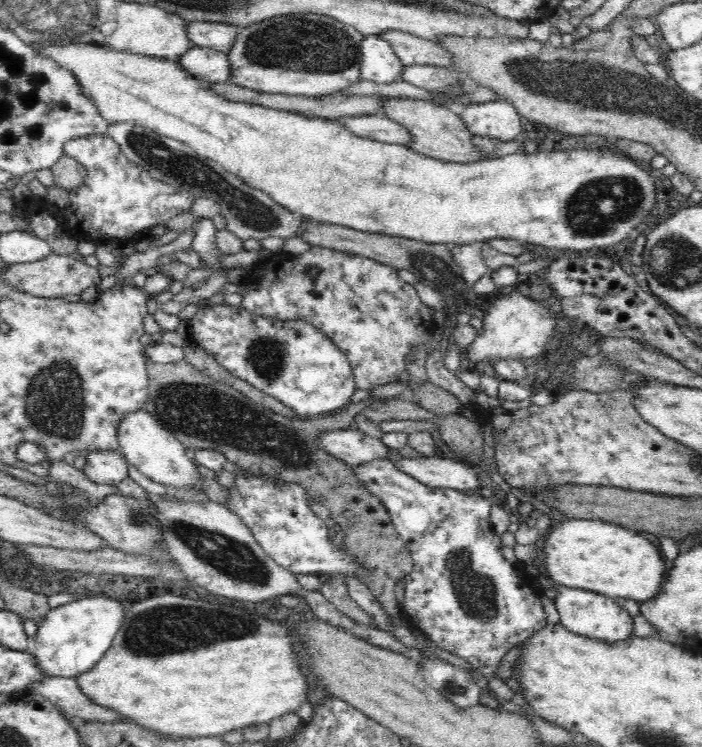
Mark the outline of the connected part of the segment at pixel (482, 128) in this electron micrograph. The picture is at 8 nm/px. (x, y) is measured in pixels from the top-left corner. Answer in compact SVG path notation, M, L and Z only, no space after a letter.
M500 98L466 105L460 119L473 136L490 136L497 141L509 142L520 136L520 117L514 104Z

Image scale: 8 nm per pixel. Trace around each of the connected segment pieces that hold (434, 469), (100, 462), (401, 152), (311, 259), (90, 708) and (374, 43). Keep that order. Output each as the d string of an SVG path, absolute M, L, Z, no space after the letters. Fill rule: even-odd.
M398 454L390 459L398 470L432 488L466 491L480 486L479 470L466 461L436 456L405 458Z
M121 450L87 452L83 471L96 484L114 485L129 476L128 462Z
M32 43L30 45L38 54L41 54L42 56L47 56L48 58L55 60L59 64L59 66L61 66L62 68L65 68L66 70L69 70L75 76L75 78L77 78L77 82L79 82L80 88L82 89L82 94L88 100L90 100L90 102L92 102L94 106L96 106L96 108L98 109L99 115L102 116L104 120L108 121L109 126L117 124L117 123L127 123L130 125L134 125L136 127L143 127L148 130L154 130L154 133L158 135L166 136L166 137L169 137L170 139L178 140L188 145L188 147L194 148L194 152L198 153L198 155L202 157L206 157L206 159L211 159L218 162L218 164L222 165L222 167L224 167L226 171L236 175L236 177L238 177L240 180L244 180L245 183L248 184L248 186L262 190L262 192L270 196L270 199L273 199L276 203L280 204L283 208L286 208L288 211L298 212L305 219L314 220L315 222L337 224L338 226L353 228L354 230L360 230L362 232L381 232L382 234L387 234L390 236L401 236L402 238L420 240L422 242L426 242L430 244L442 243L442 244L448 245L449 243L454 243L458 245L466 245L466 244L472 244L472 242L490 241L491 239L516 239L517 241L520 241L522 244L529 245L532 249L536 249L536 250L544 250L544 251L550 251L550 252L551 251L556 252L556 250L558 250L558 252L562 252L562 250L564 250L564 252L566 252L566 250L570 250L570 252L574 252L574 250L578 250L578 254L580 254L581 252L584 252L584 251L589 252L590 249L594 250L598 247L604 248L607 246L612 246L613 244L616 244L617 242L624 240L630 234L632 229L635 229L636 226L638 226L638 224L642 224L642 222L644 222L644 218L646 218L646 216L648 216L648 214L650 214L650 212L653 210L653 207L656 206L657 190L656 190L655 180L652 179L652 177L650 177L650 175L648 175L646 172L644 172L644 170L642 170L642 168L640 168L636 164L636 162L634 162L632 159L628 158L627 156L624 156L623 154L619 154L615 150L614 152L610 152L610 149L608 148L605 149L606 152L604 152L604 154L602 154L600 150L572 150L572 152L527 152L527 153L511 153L511 154L508 154L507 156L485 159L485 160L474 162L474 163L446 163L445 161L442 161L442 160L435 160L434 158L423 156L422 154L419 154L418 152L415 152L414 150L411 150L410 148L407 148L407 146L403 146L400 144L393 144L393 143L384 143L384 142L376 141L376 140L369 140L368 138L360 138L358 136L355 136L351 132L351 130L347 128L346 126L343 126L342 124L338 124L336 120L323 119L320 117L309 117L306 115L302 115L302 114L298 114L298 113L294 113L294 112L290 112L290 111L286 111L282 109L266 108L262 105L256 105L256 104L252 105L250 103L245 103L242 101L232 101L216 93L216 91L214 91L214 89L210 87L210 84L205 83L201 81L200 79L196 79L196 77L192 76L192 74L186 72L186 70L182 68L182 65L180 65L180 60L163 59L163 58L155 57L155 56L132 54L130 52L120 52L110 47L95 45L94 43L68 43L68 44L62 44L62 45L58 45L58 43L54 43L54 44L48 43L47 45L44 45L44 43Z
M311 245L310 248L301 255L290 255L288 253L276 253L273 255L273 258L268 259L265 264L260 263L259 265L254 265L254 270L252 275L248 275L241 283L242 285L254 284L255 288L253 291L248 291L247 293L242 293L243 295L243 304L242 306L246 310L256 313L260 316L270 317L278 320L301 320L308 324L314 325L320 331L326 333L336 346L342 351L342 354L347 356L347 359L350 361L353 375L355 378L355 383L357 388L362 390L369 390L376 388L382 384L388 384L389 382L394 382L395 380L400 380L406 378L406 355L410 354L412 348L418 348L418 345L426 343L431 339L432 334L436 332L436 327L434 319L432 319L433 309L428 308L420 301L420 297L414 289L414 285L403 282L398 278L398 269L390 267L386 264L381 264L375 262L372 259L366 258L365 256L360 256L352 252L342 252L339 250L332 250L331 248L322 248L320 246ZM313 267L318 267L320 269L320 274L318 276L309 276L308 270Z
M50 677L42 682L34 682L26 688L29 692L40 694L45 696L52 704L56 704L59 708L66 714L70 714L72 717L80 717L87 721L130 721L130 723L135 723L131 718L123 716L119 712L114 712L109 708L104 708L99 704L94 704L83 692L80 690L78 683L76 683L76 678L65 678L65 677Z
M371 34L363 35L360 45L362 60L360 62L360 80L372 81L375 83L393 83L404 81L401 80L403 69L403 62L398 58L394 49L390 46L388 41L382 39L380 35Z

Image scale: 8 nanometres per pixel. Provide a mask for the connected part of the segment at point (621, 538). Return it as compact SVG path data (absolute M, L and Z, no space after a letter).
M570 519L558 521L542 543L544 562L542 575L557 586L581 588L610 596L631 598L638 603L658 594L666 574L660 550L635 531L606 521Z

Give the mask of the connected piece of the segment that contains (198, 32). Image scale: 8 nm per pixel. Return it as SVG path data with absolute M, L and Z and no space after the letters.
M188 21L188 39L196 47L213 48L227 53L240 28L222 22Z

